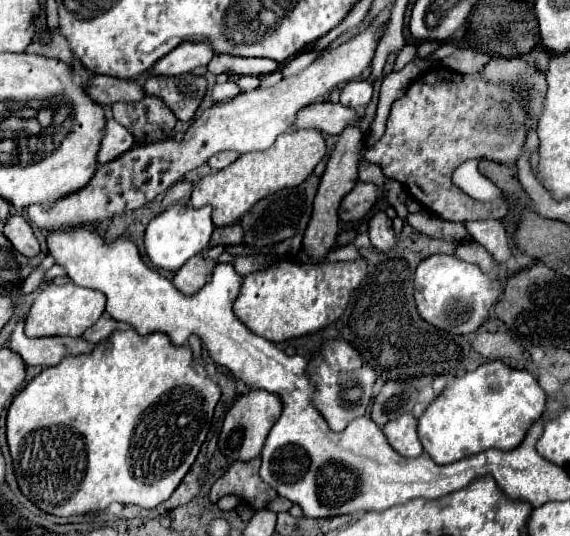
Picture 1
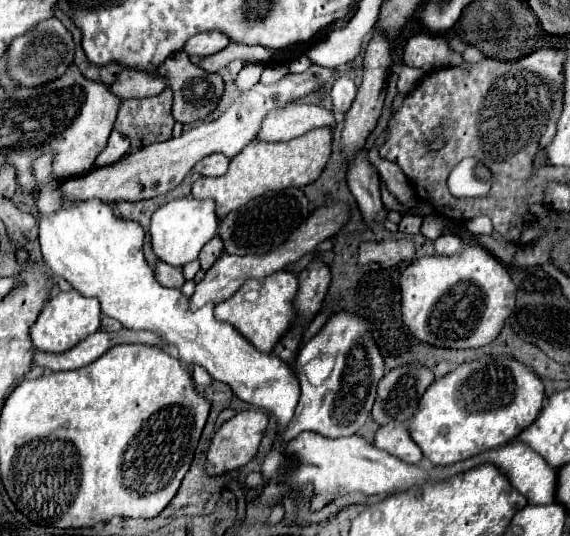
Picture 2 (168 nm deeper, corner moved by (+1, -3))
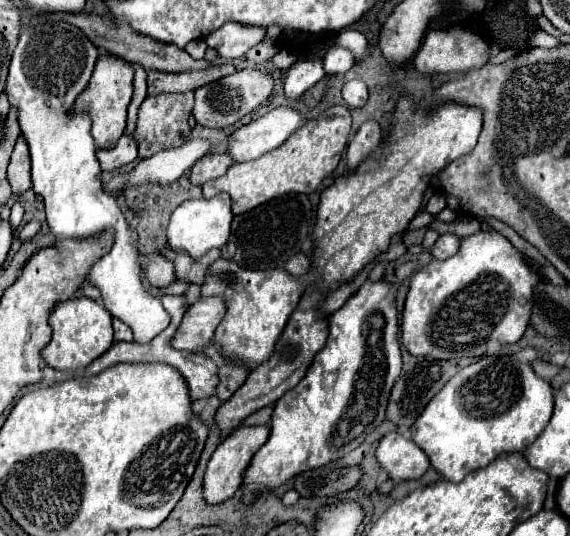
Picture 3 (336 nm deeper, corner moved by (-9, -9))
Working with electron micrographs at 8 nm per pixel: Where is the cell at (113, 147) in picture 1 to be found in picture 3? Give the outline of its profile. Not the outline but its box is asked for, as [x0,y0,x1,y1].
[98,135,138,171]

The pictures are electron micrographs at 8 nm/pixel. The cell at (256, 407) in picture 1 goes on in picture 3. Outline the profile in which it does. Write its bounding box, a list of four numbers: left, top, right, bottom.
[204,425,270,503]

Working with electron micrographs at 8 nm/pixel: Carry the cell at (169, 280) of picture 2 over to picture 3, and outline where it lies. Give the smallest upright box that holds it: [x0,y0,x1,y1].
[144,255,176,287]

